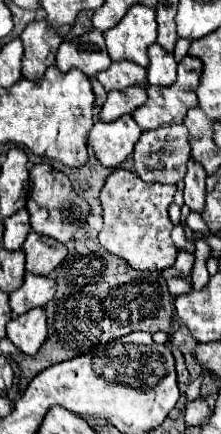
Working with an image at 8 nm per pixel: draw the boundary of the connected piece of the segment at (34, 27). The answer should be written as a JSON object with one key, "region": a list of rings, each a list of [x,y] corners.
{"region":[[[34,20],[26,26],[20,40],[24,44],[22,76],[28,80],[40,80],[44,70],[56,62],[56,50],[60,46],[60,34],[48,26],[46,20]]]}

